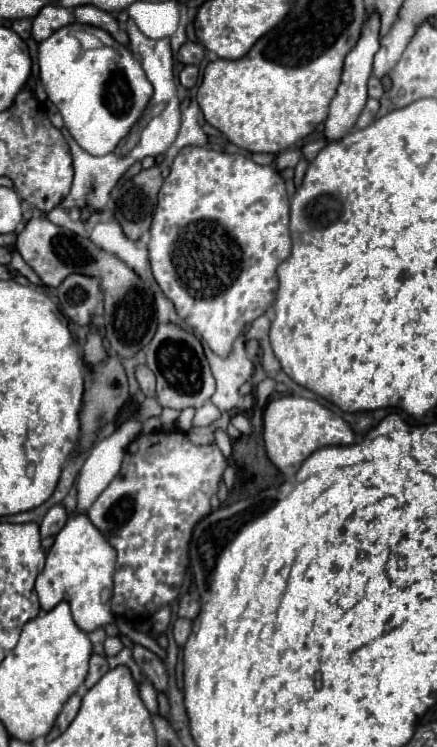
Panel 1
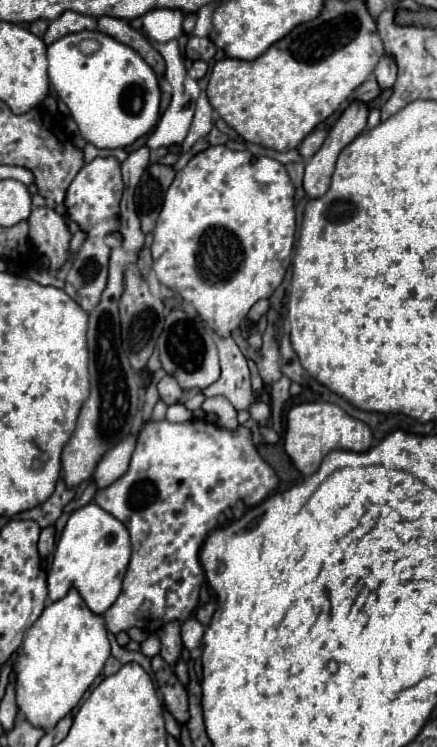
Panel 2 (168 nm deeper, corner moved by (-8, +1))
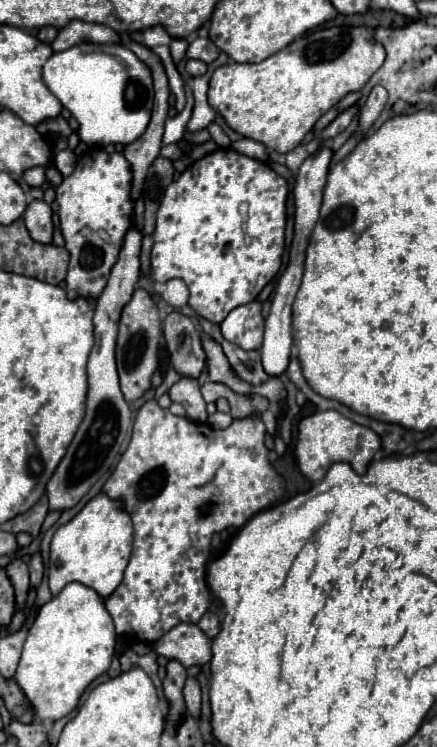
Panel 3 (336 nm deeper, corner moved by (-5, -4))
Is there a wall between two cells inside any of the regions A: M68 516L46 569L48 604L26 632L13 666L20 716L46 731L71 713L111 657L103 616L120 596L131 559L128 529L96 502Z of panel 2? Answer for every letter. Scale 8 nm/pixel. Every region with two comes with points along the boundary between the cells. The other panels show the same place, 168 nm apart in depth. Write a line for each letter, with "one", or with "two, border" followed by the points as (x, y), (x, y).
A: two, border (48, 602), (61, 598), (73, 588), (95, 614), (102, 616)

